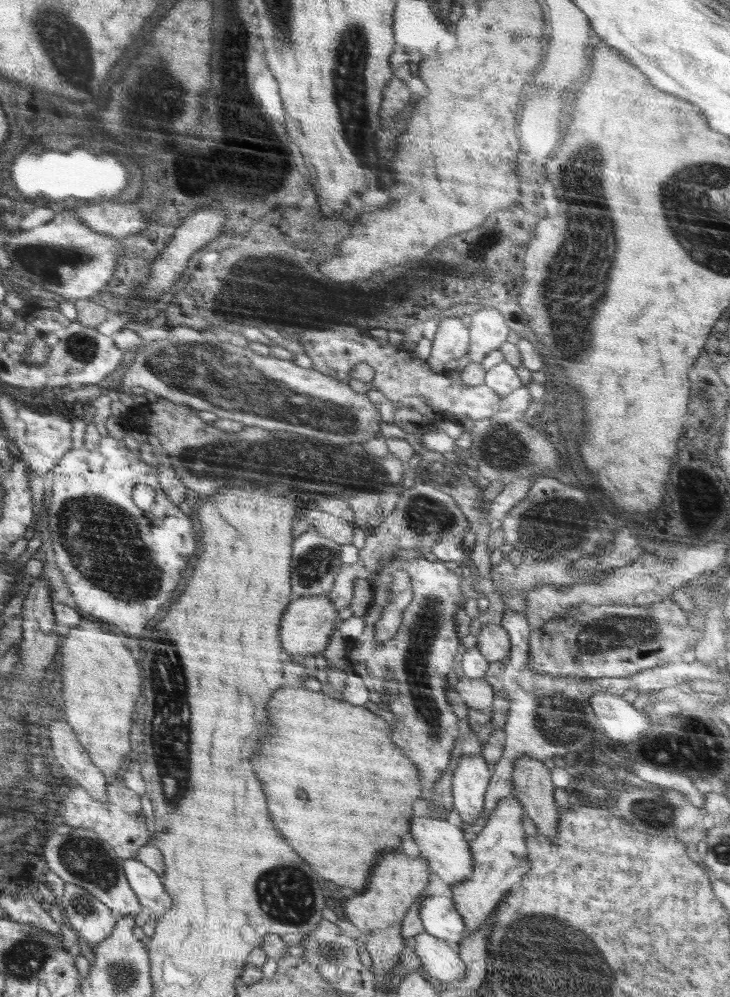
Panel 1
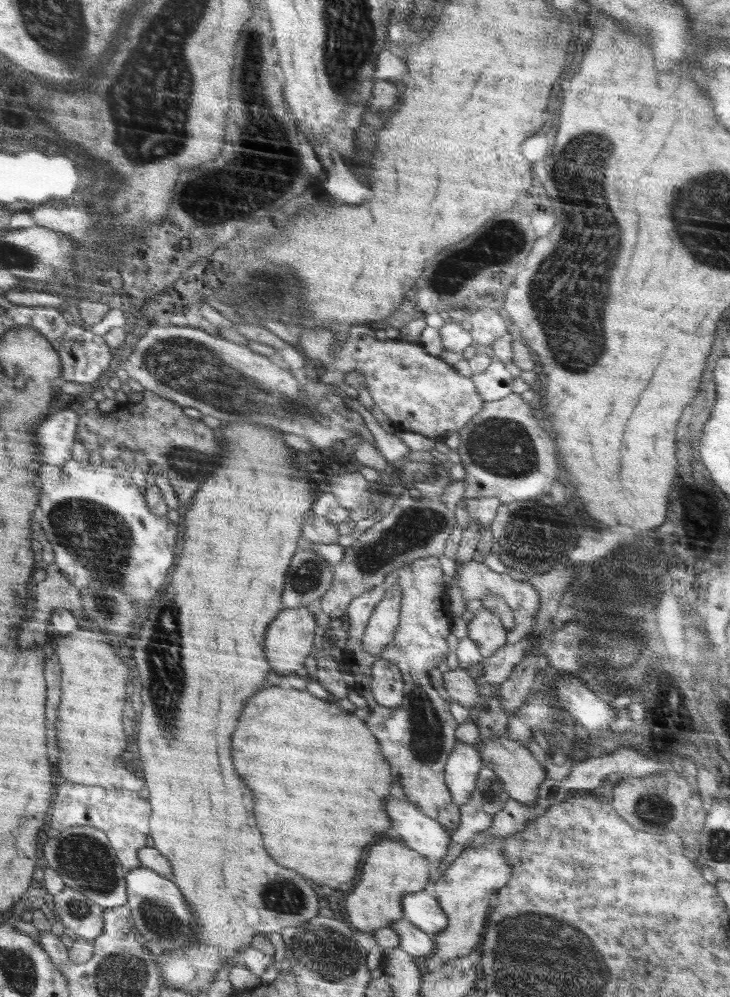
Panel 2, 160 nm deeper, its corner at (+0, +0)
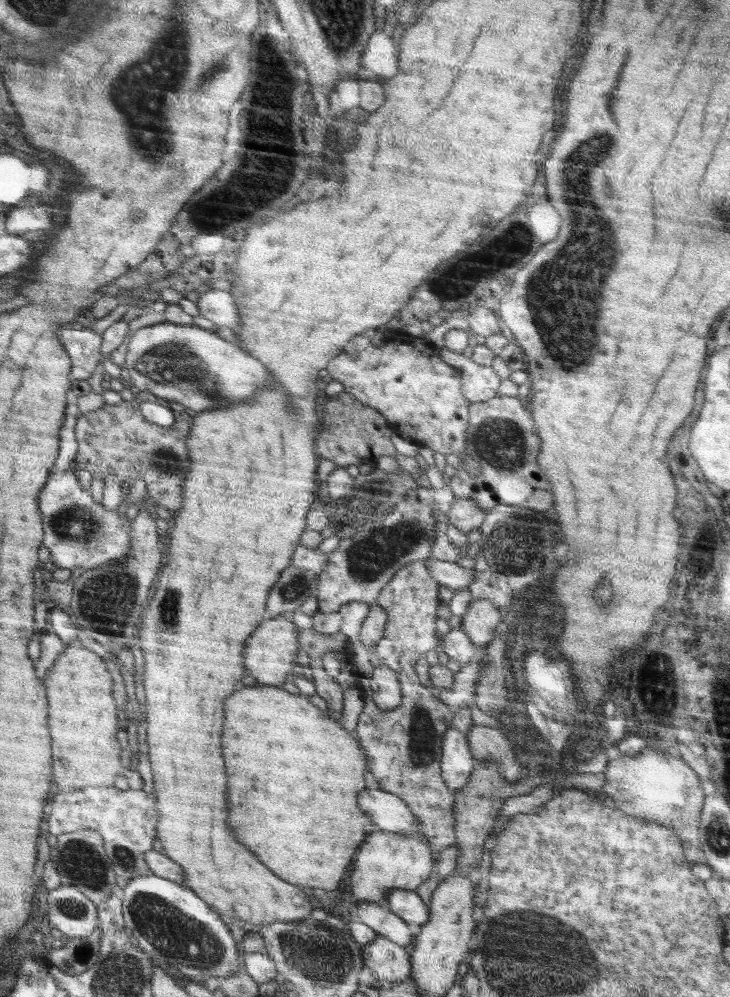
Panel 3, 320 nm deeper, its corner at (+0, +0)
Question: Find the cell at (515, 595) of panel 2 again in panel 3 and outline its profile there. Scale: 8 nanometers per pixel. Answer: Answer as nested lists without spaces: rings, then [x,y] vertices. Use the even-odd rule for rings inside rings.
[[[432,556],[425,559],[425,562],[427,562],[427,569],[432,578],[435,578],[441,586],[447,586],[454,592],[468,588],[473,582],[473,574],[476,573],[472,568],[466,569],[456,562],[438,560]]]

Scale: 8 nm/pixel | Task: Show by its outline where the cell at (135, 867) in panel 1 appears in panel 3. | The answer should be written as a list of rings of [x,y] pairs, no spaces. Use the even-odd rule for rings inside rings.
[[[150,872],[146,876],[133,878],[119,892],[124,897],[124,919],[135,935],[137,945],[143,947],[151,955],[152,962],[173,979],[178,980],[181,976],[198,981],[205,977],[226,978],[243,968],[240,966],[242,952],[239,952],[230,929],[192,889]]]

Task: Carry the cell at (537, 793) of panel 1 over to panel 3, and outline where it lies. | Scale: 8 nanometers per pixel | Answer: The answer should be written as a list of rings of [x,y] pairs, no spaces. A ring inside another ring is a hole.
[[[473,724],[467,732],[467,741],[471,755],[476,761],[490,761],[496,763],[503,774],[504,780],[508,783],[516,783],[520,778],[527,774],[526,769],[516,760],[519,753],[514,753],[515,747],[508,743],[508,739],[499,728],[481,726]]]

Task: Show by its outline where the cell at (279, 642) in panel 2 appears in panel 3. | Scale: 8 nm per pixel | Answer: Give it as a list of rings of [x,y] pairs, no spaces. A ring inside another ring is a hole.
[[[292,613],[262,622],[252,632],[252,638],[248,638],[242,660],[246,674],[260,684],[234,692],[224,700],[222,756],[228,776],[228,826],[232,826],[236,840],[252,850],[278,878],[334,890],[366,836],[364,826],[372,824],[356,806],[356,796],[364,790],[367,758],[354,731],[341,727],[338,720],[328,717],[328,712],[316,708],[306,696],[283,690],[282,685],[297,666],[298,630],[292,622]],[[244,742],[254,742],[256,750],[244,750]]]

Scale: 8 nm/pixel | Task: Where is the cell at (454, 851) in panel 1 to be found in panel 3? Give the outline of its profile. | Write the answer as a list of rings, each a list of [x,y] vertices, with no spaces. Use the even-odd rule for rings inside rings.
[[[362,790],[358,794],[358,806],[370,816],[370,820],[380,828],[380,831],[392,831],[400,834],[420,833],[420,821],[413,815],[412,809],[395,794],[384,790]]]

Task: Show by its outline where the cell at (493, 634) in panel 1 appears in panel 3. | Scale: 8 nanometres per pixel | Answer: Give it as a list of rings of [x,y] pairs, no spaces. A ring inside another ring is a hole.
[[[473,600],[468,605],[466,613],[462,615],[460,629],[481,653],[492,642],[502,618],[498,607],[494,607],[489,600]]]

